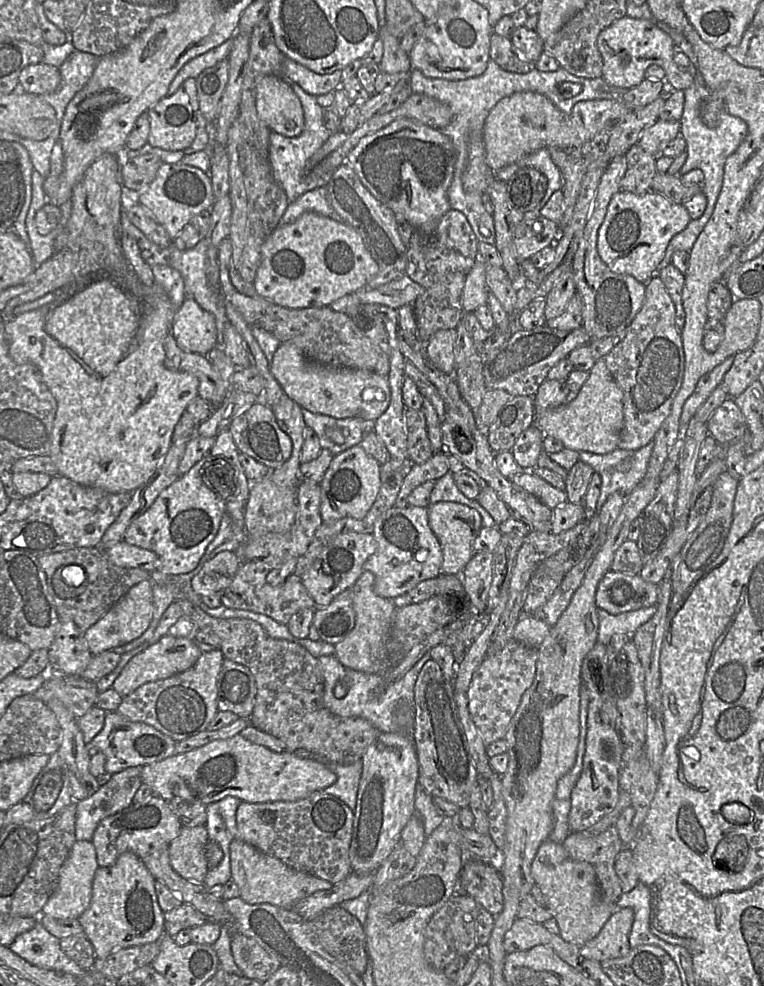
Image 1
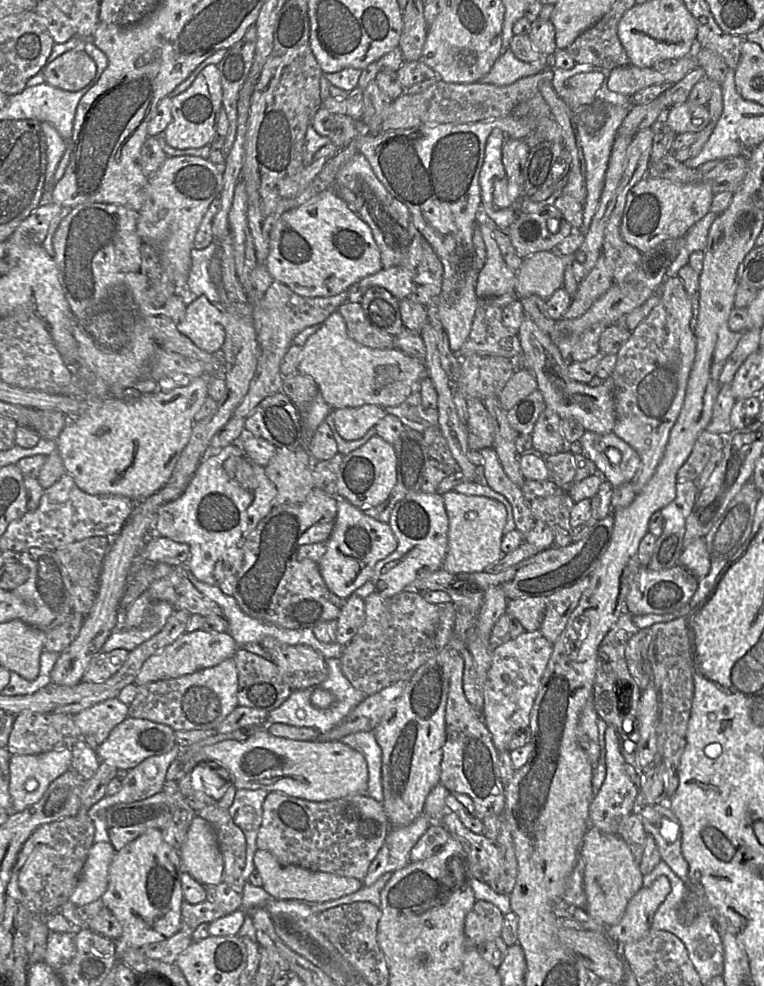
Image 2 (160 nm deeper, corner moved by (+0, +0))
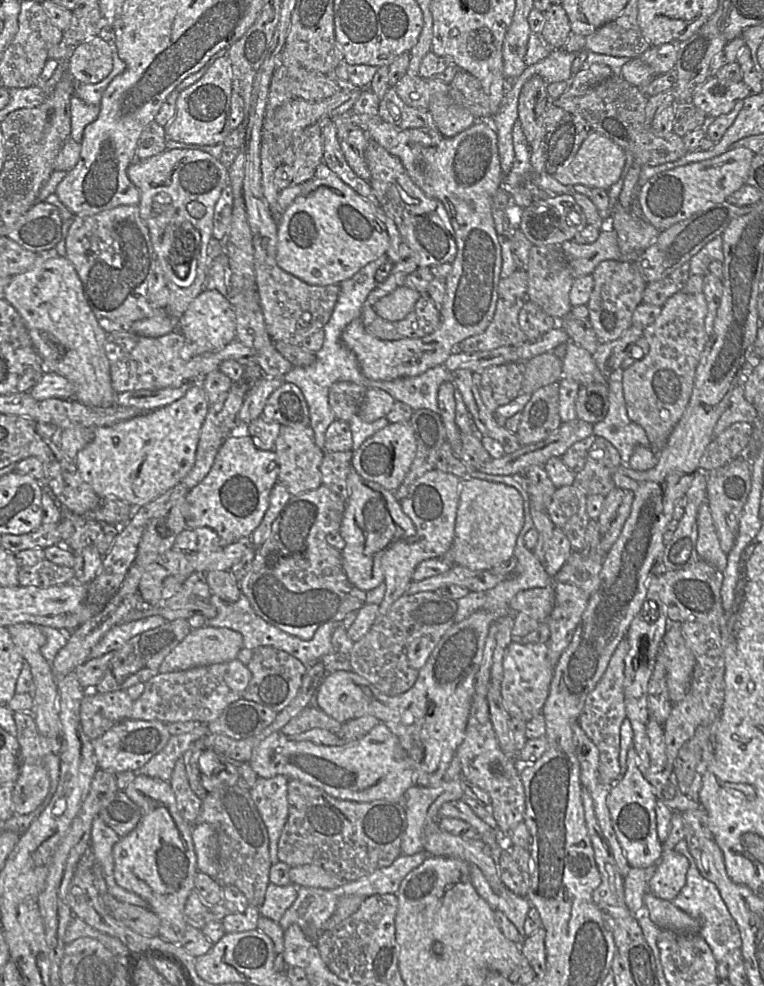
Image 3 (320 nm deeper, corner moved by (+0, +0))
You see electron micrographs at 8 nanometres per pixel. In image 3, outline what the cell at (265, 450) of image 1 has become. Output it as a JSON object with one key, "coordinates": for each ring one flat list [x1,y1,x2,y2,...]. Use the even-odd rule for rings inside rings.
{"coordinates":[[293,383,278,387,267,399,260,416,281,426,310,425,308,404,300,388]]}

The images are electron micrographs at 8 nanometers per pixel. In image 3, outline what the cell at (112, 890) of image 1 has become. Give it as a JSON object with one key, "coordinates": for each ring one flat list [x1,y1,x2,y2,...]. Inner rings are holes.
{"coordinates":[[137,774,123,790,142,811,137,826,114,845,114,879,121,888,141,897,160,919,157,935,170,943,179,943,188,923,184,916,186,900,194,889,197,870,192,840,193,825,181,816,169,783]]}

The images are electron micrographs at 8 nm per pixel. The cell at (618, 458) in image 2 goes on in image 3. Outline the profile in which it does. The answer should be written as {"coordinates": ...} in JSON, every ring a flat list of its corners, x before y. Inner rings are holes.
{"coordinates":[[622,370,607,377,610,405,604,419,593,427,593,436,608,438,618,450,623,466,627,466,637,446,649,446,645,430,632,422,627,414,623,394]]}

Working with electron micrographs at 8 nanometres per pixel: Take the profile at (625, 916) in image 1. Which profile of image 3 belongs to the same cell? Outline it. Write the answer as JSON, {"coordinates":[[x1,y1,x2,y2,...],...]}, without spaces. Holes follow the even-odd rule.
{"coordinates":[[674,849,665,852,648,882,647,892,673,901,686,885,689,866,690,861,683,853]]}

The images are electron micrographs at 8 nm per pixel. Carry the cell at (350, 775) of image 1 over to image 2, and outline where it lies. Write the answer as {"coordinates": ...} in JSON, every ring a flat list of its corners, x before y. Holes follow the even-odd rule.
{"coordinates":[[373,731,350,734,342,737,340,741,364,756,368,766,368,788,365,795,382,802,382,753]]}

